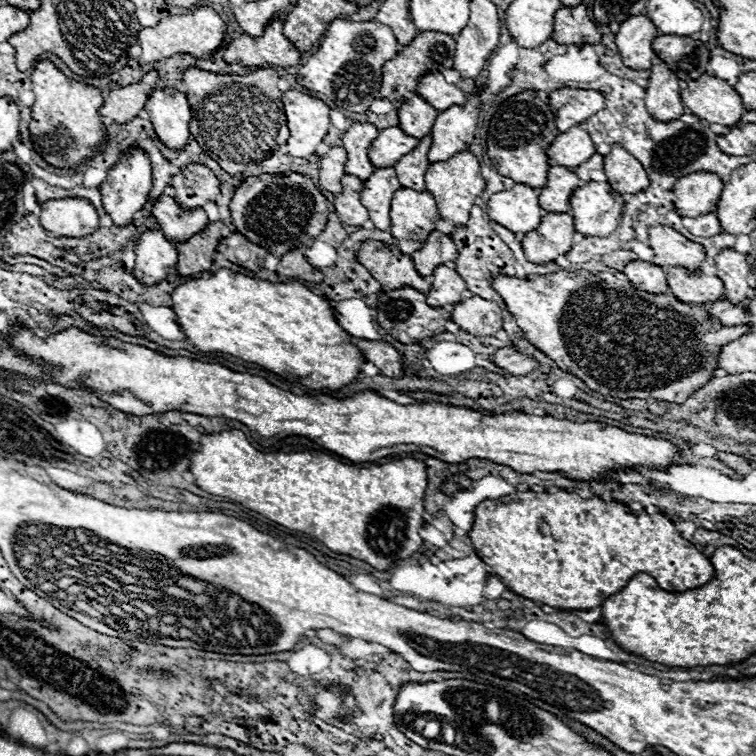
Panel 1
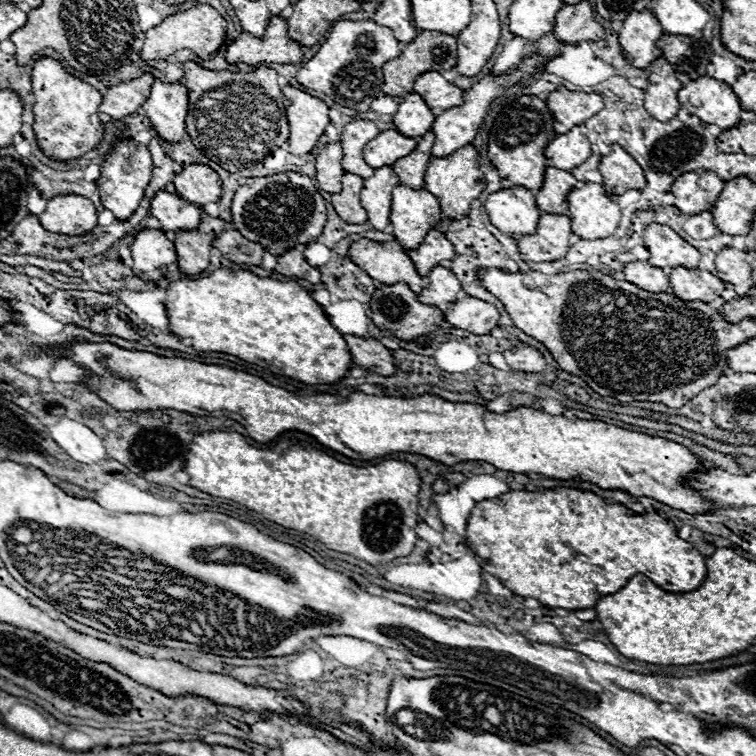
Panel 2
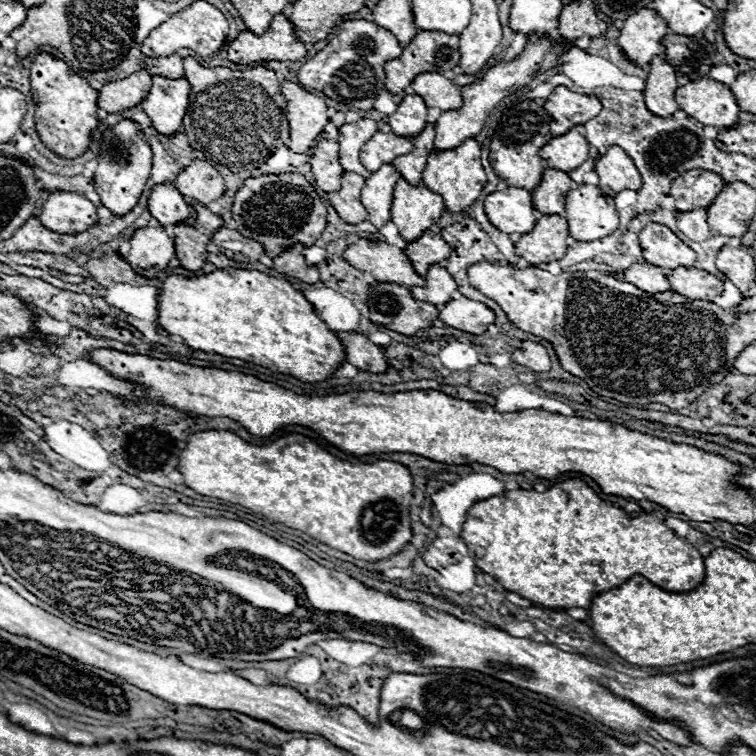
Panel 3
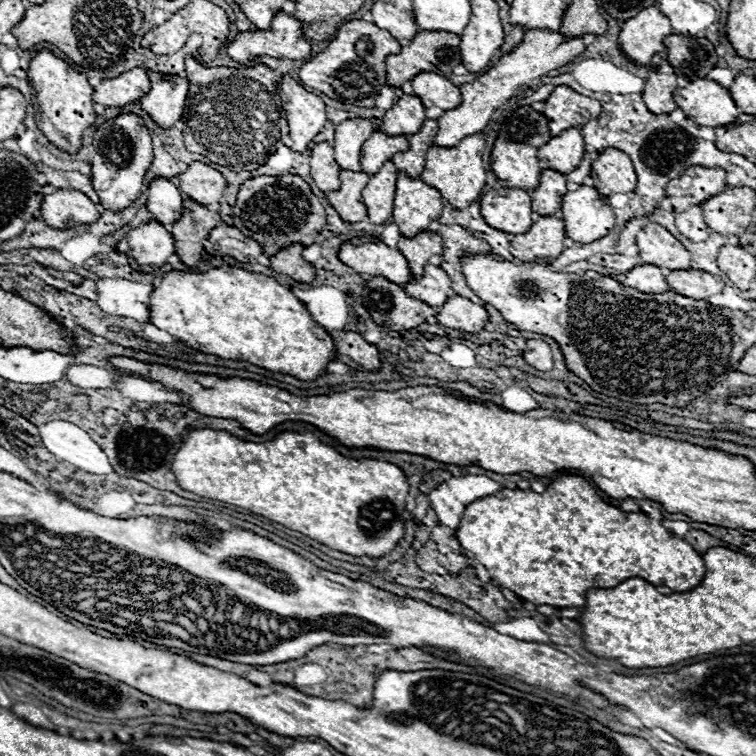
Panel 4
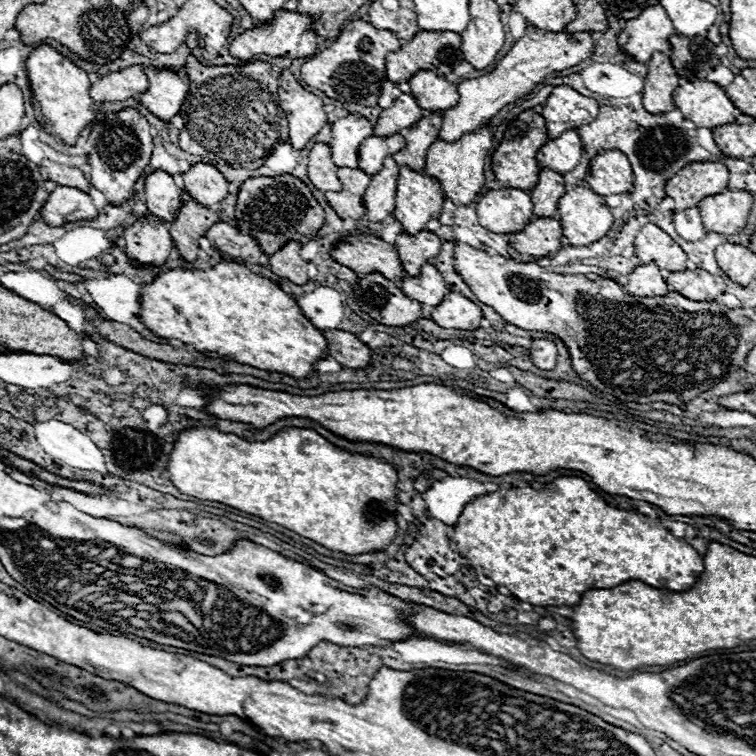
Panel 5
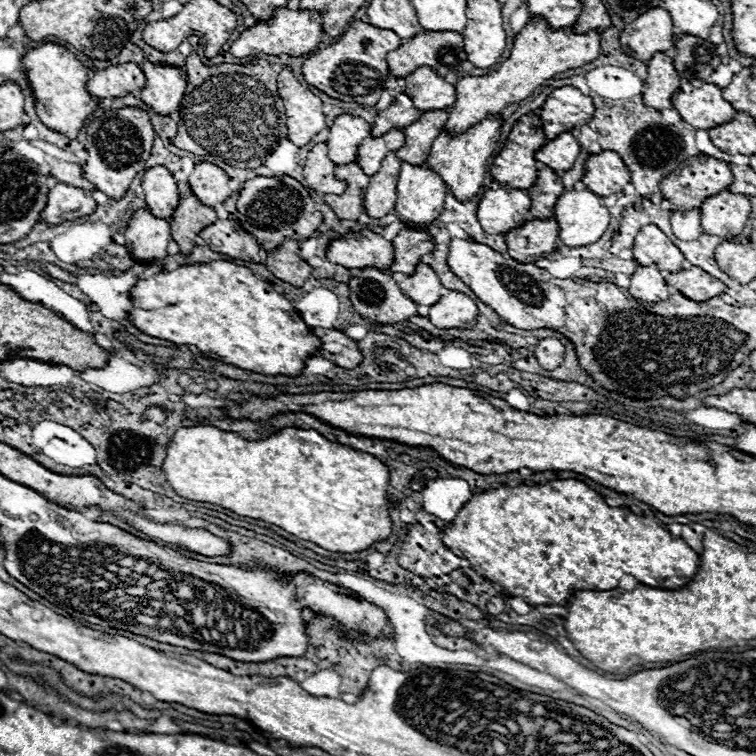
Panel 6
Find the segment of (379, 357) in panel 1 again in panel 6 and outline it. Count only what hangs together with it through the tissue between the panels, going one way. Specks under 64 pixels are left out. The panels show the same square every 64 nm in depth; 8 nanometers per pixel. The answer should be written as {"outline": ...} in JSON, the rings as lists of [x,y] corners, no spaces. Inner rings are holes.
{"outline":[[[312,328],[312,334],[320,338],[320,356],[332,360],[342,368],[356,368],[362,362],[362,352],[356,346],[356,340],[344,336],[340,330]]]}

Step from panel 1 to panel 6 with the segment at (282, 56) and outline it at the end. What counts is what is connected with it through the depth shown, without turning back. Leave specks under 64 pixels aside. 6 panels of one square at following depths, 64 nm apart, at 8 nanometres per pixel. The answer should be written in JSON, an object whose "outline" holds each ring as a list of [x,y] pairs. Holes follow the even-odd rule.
{"outline":[[[276,8],[276,12],[272,14],[272,18],[258,22],[256,26],[248,28],[246,32],[240,34],[238,40],[232,42],[230,52],[236,58],[244,58],[244,56],[256,56],[256,54],[272,54],[272,56],[280,56],[280,54],[290,54],[290,56],[300,56],[300,54],[308,54],[314,52],[316,46],[320,44],[322,38],[322,14],[318,10],[290,10],[290,8]]]}

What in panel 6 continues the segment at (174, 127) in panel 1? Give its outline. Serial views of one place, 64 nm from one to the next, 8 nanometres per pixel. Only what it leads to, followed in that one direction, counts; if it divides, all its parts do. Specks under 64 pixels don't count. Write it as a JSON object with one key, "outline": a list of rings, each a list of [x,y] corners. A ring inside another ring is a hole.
{"outline":[[[144,62],[142,70],[146,74],[146,86],[140,90],[140,100],[164,116],[176,112],[186,90],[186,78],[180,68]]]}

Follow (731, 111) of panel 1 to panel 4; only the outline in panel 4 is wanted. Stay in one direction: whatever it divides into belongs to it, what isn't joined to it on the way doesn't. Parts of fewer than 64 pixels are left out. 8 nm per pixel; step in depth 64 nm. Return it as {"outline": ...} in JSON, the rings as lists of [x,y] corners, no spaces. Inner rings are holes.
{"outline":[[[706,78],[676,88],[674,100],[676,106],[698,126],[716,128],[716,124],[732,124],[732,120],[740,116],[730,92],[718,82]]]}

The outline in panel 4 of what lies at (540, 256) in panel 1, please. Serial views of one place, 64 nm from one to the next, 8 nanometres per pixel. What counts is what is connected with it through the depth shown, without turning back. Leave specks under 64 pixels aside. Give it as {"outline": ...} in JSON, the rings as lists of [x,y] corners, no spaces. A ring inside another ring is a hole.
{"outline":[[[540,216],[528,232],[516,234],[510,242],[510,252],[522,262],[550,262],[564,250],[564,220]]]}

